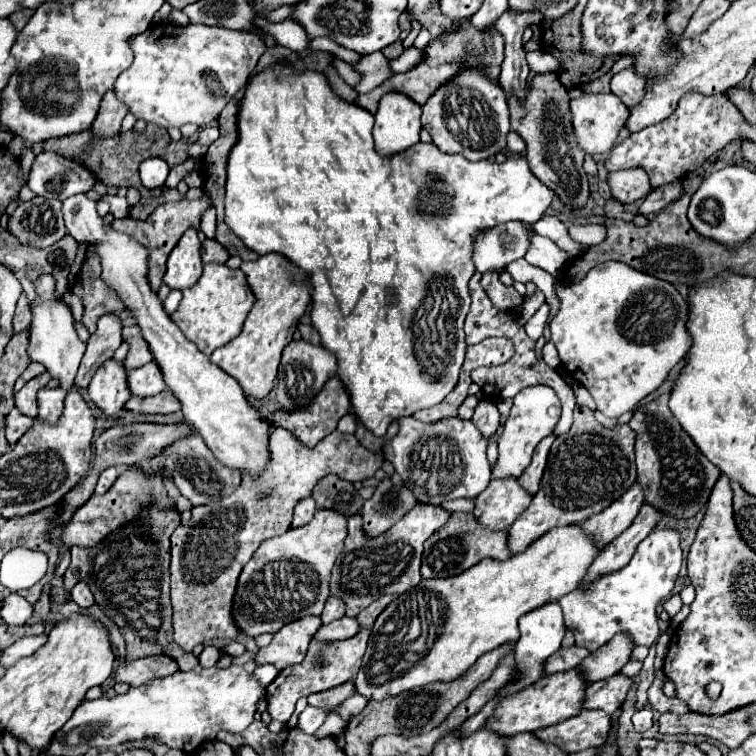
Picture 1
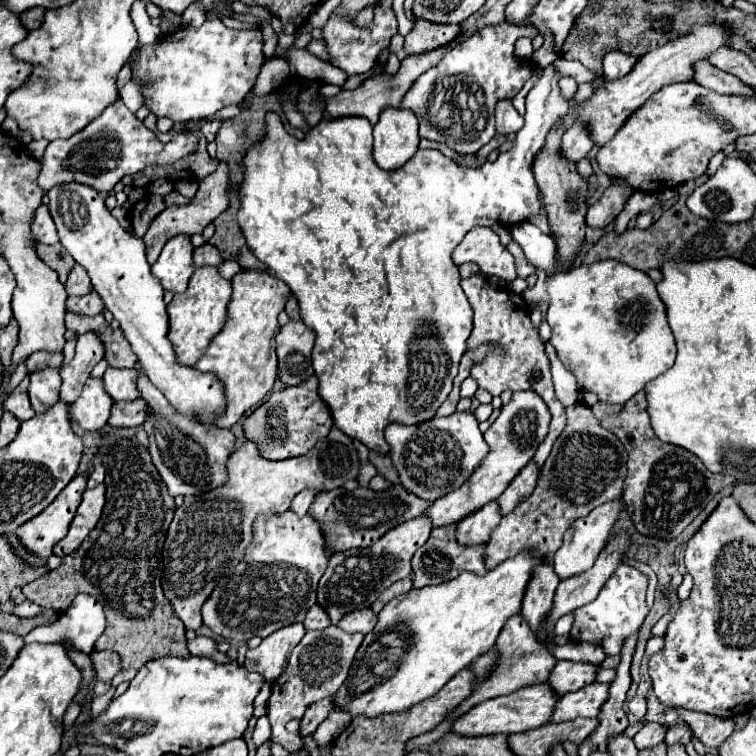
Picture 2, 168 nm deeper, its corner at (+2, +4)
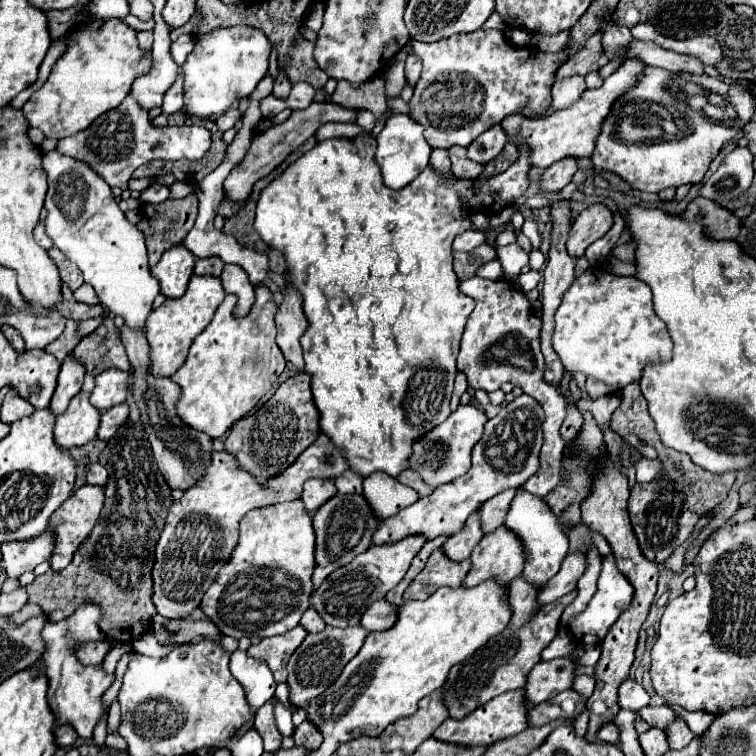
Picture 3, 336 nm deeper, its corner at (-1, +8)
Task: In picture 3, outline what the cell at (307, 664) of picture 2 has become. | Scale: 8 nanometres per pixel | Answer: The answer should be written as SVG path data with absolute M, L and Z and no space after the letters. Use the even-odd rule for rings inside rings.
M327 626L319 634L307 634L307 638L301 642L301 646L293 652L293 656L287 662L287 684L289 684L289 702L293 706L307 706L311 698L317 698L321 692L325 692L341 674L345 664L359 652L359 648L365 642L367 632L361 626L351 628L331 628Z

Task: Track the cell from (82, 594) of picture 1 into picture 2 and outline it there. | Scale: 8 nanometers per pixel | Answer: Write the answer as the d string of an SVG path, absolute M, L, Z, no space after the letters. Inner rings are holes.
M78 594L62 618L46 626L36 626L24 638L24 642L26 644L30 642L64 644L68 640L72 646L88 654L92 652L96 640L104 632L104 626L106 626L106 620L104 620L104 610L100 602L90 594Z

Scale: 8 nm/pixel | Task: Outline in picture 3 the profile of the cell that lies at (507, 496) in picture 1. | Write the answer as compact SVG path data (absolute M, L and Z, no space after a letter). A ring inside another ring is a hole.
M475 512L471 514L471 518L467 518L463 530L455 532L443 544L443 552L451 560L459 560L459 562L467 560L471 556L471 550L475 548L475 544L479 544L481 538L483 538L483 532L481 532L481 522L479 522L479 512Z

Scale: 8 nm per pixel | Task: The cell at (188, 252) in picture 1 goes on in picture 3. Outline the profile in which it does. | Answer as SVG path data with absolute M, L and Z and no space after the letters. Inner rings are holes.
M173 246L163 254L159 264L151 268L151 274L159 280L161 294L165 298L173 300L183 296L183 292L187 290L187 282L193 274L193 264L195 256L189 250L185 250L183 246Z

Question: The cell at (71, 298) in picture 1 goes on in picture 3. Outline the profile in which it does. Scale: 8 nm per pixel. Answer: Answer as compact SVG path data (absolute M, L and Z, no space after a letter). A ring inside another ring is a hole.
M105 318L103 326L99 326L95 332L85 336L71 354L79 362L83 362L85 372L93 376L109 368L117 368L123 372L129 370L129 360L121 344L119 330L115 328L111 318Z

